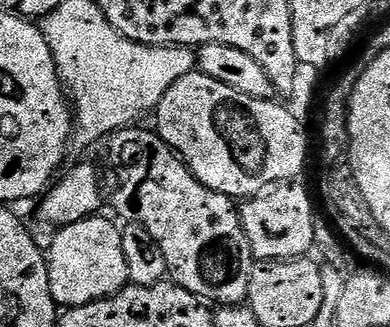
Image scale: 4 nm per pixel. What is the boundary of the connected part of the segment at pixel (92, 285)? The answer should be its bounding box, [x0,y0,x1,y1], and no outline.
[46,214,129,309]

